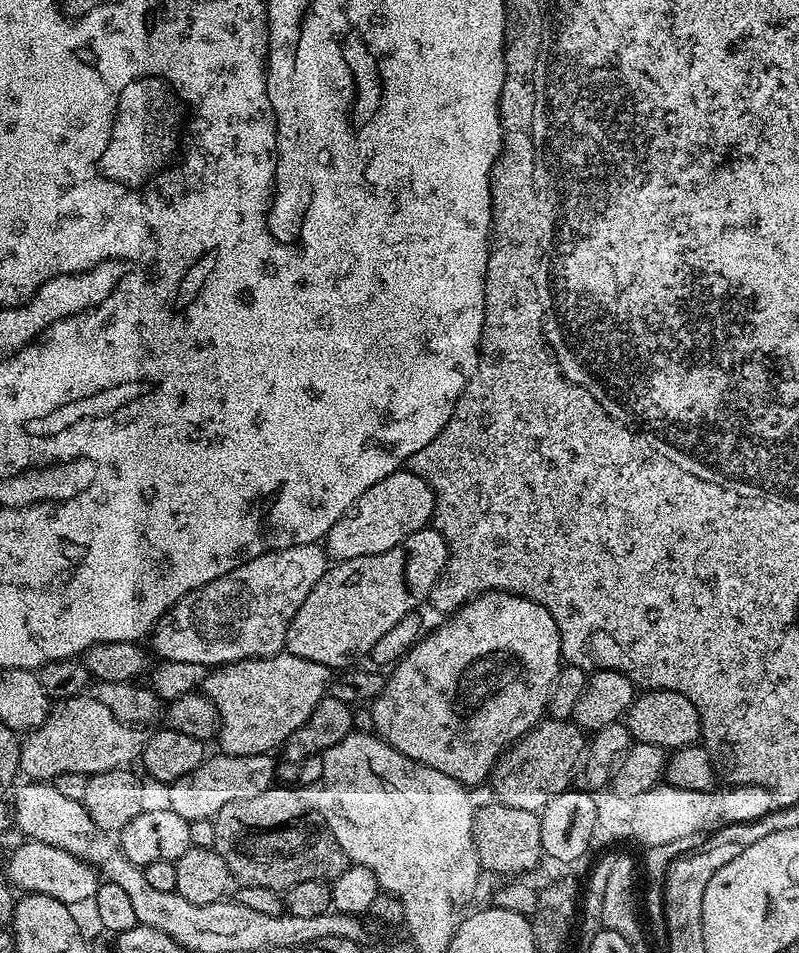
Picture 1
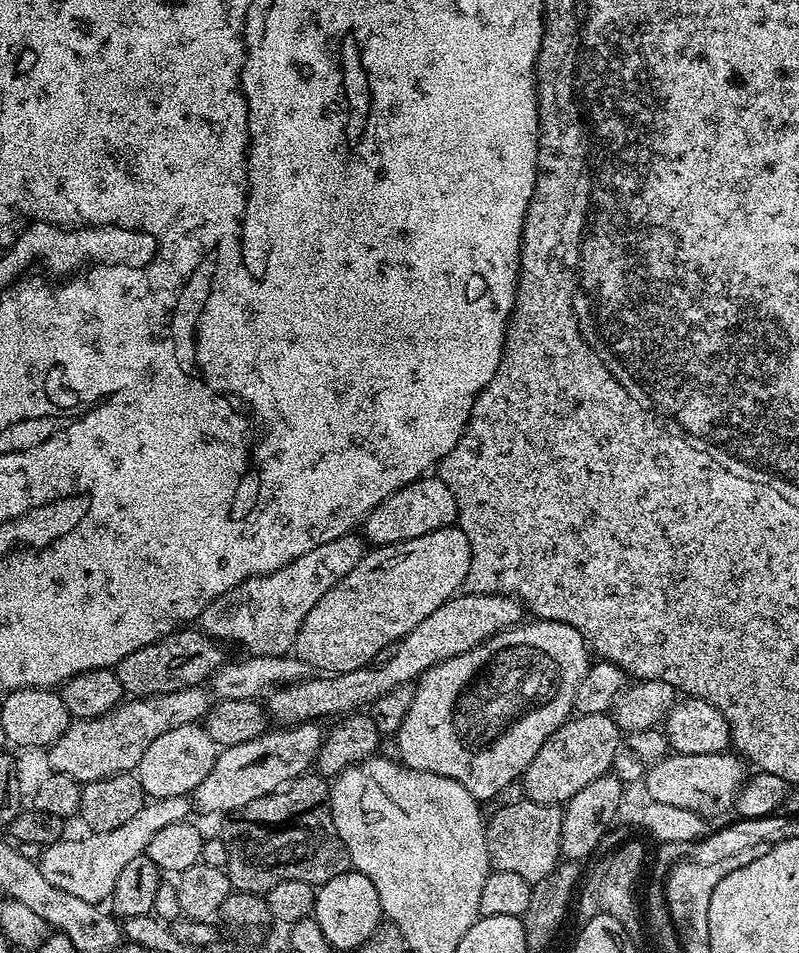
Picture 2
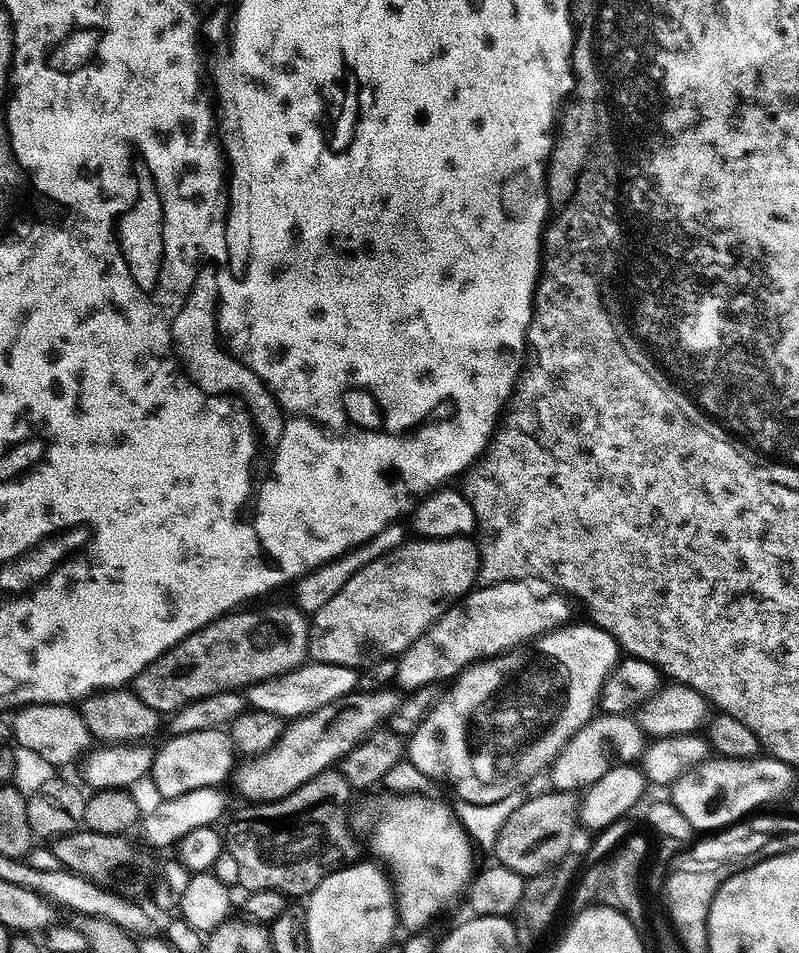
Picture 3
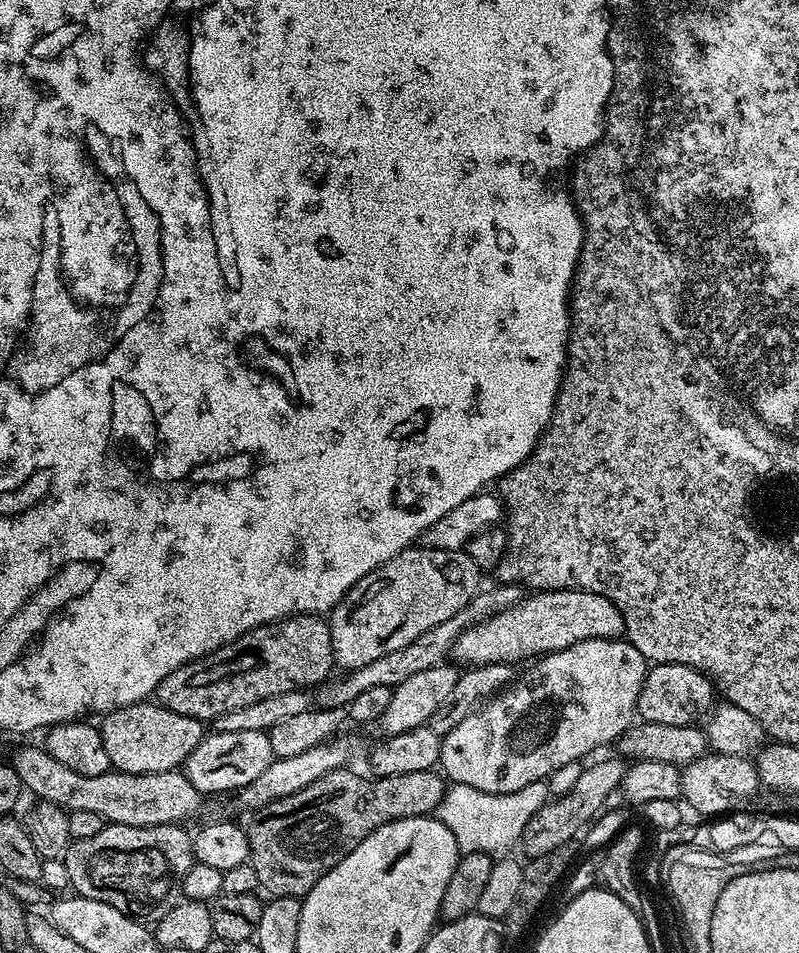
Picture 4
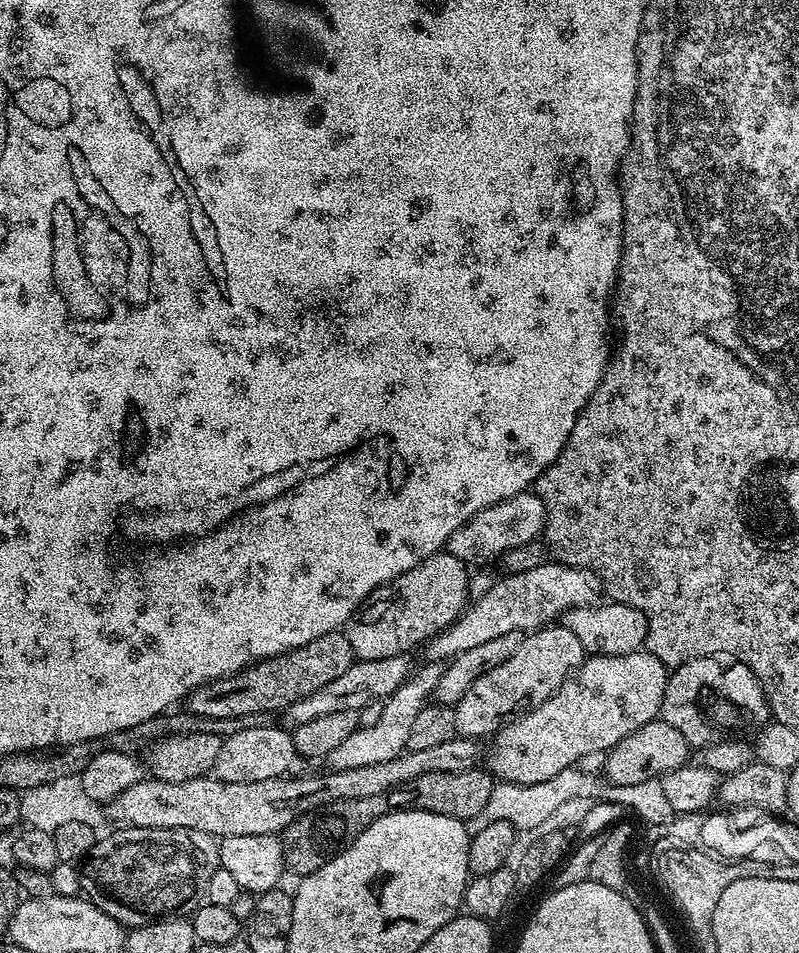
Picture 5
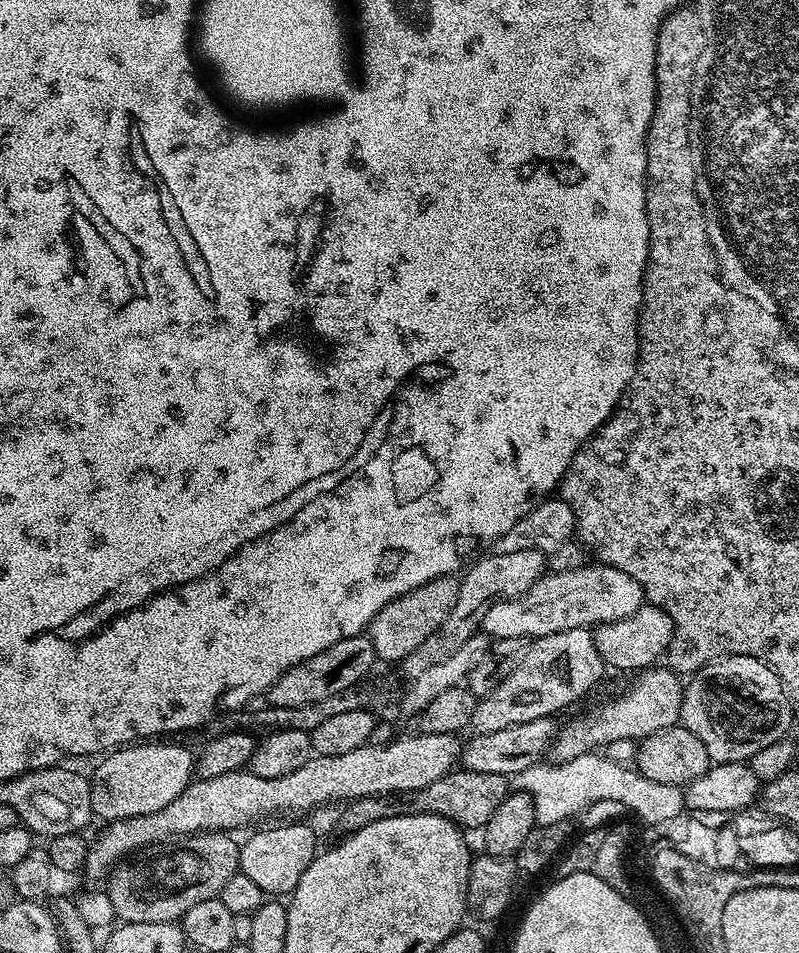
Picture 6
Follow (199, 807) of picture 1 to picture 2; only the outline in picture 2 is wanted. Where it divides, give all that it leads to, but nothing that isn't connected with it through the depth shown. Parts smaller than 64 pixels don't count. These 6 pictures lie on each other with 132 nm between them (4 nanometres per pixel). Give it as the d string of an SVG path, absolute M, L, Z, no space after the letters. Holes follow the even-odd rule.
M316 722L297 724L295 726L280 726L273 730L265 731L263 736L254 738L250 742L238 742L238 746L220 748L214 766L202 782L198 782L194 793L194 804L204 812L224 812L231 814L242 806L254 802L271 792L278 792L289 785L299 776L305 775L315 765L316 755L320 749L320 743L324 741L325 733L320 732L321 725Z

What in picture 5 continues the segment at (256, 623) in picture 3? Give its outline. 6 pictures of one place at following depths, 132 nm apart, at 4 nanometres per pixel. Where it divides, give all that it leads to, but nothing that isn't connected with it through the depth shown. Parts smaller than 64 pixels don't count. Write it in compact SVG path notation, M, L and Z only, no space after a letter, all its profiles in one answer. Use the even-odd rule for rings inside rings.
M343 631L328 632L269 660L253 663L241 672L201 684L188 693L186 708L189 713L208 719L234 719L237 716L256 716L260 712L276 714L290 706L290 702L298 702L298 698L322 690L322 686L334 682L334 678L346 674L353 663L352 647Z

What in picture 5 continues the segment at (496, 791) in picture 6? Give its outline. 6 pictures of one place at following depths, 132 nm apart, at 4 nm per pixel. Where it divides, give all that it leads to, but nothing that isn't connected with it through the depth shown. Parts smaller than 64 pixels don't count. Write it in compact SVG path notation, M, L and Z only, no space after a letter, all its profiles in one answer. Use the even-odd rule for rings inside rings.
M480 771L422 774L422 778L415 780L414 787L394 788L385 796L375 796L374 798L346 798L338 802L330 802L326 806L316 809L314 814L300 816L286 829L282 840L314 844L314 846L318 846L318 852L292 852L286 857L287 867L289 869L297 868L300 874L314 872L320 865L330 862L349 844L354 843L362 834L362 830L366 830L375 820L382 818L387 812L404 810L412 805L422 812L433 812L455 820L471 822L475 816L477 819L483 813L486 802L490 802L490 794L494 787L494 780L491 780L493 777L487 771L485 771L486 773Z

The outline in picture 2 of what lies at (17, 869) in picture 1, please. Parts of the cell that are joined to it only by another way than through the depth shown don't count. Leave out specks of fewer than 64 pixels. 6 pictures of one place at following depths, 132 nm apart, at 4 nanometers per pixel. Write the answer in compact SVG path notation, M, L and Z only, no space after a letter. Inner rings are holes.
M187 796L152 800L138 810L136 817L114 830L105 833L89 831L81 840L58 839L43 849L38 861L42 875L53 886L58 886L58 890L66 890L66 894L74 894L77 898L82 898L82 902L103 905L111 897L118 874L125 869L125 865L147 853L150 838L154 838L162 826L189 819L188 804L190 808Z

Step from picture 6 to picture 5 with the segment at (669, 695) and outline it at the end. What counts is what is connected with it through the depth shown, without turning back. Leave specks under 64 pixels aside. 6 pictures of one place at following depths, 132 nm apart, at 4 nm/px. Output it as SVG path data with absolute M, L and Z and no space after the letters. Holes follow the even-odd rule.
M646 650L621 656L589 655L559 692L523 713L511 725L509 736L499 737L500 752L512 756L512 764L496 760L491 771L500 772L499 779L504 782L537 784L573 767L582 754L608 751L626 734L659 717L669 675L665 664Z

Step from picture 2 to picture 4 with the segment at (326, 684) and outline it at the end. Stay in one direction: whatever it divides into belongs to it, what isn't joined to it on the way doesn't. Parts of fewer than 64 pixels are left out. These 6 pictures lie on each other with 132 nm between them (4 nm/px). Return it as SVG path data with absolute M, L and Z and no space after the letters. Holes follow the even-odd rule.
M554 588L536 590L528 595L519 604L511 604L509 608L503 608L485 620L472 624L454 642L451 659L457 665L464 664L460 666L516 666L519 665L519 660L532 662L539 657L549 656L552 652L566 650L578 642L615 640L624 636L624 619L618 606L614 606L614 602L602 594L581 588Z

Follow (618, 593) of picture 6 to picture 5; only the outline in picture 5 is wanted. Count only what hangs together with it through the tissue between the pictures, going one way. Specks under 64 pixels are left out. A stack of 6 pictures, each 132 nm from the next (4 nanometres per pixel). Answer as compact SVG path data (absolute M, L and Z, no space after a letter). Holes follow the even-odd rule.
M545 562L534 570L513 572L503 578L505 580L497 579L486 595L473 599L451 627L428 641L423 649L425 661L451 662L458 654L462 654L462 650L482 646L482 642L502 638L502 634L527 633L529 630L543 628L559 621L571 608L598 604L602 600L599 576L583 568L570 568L559 562Z

